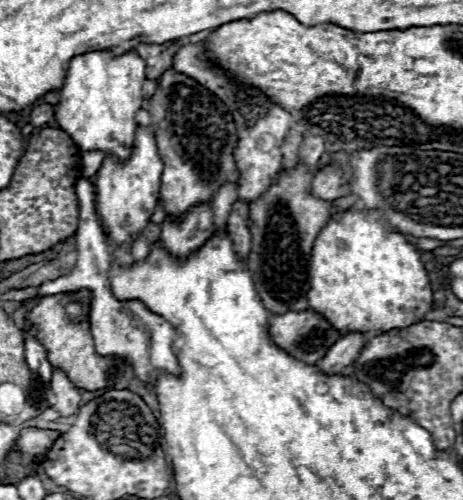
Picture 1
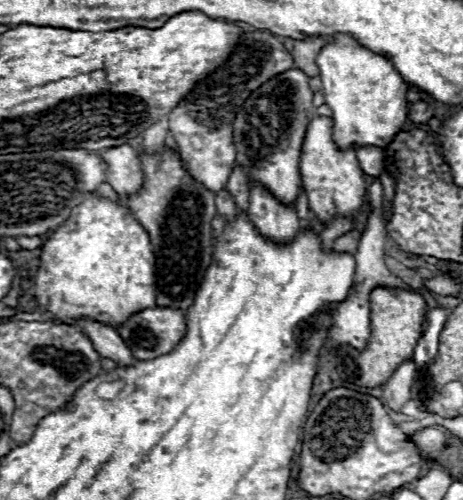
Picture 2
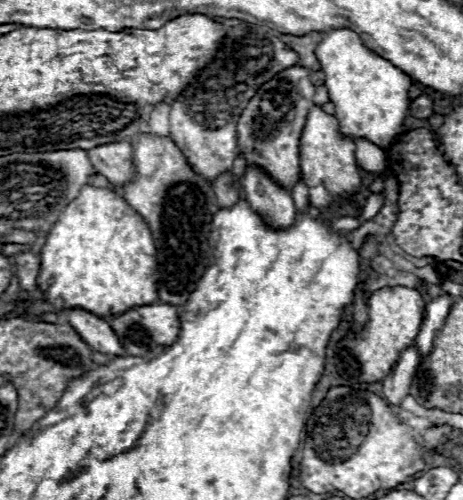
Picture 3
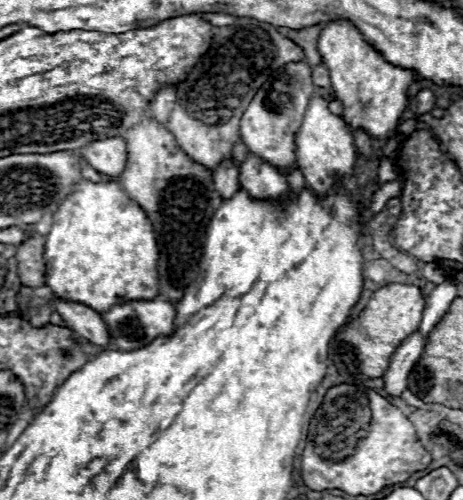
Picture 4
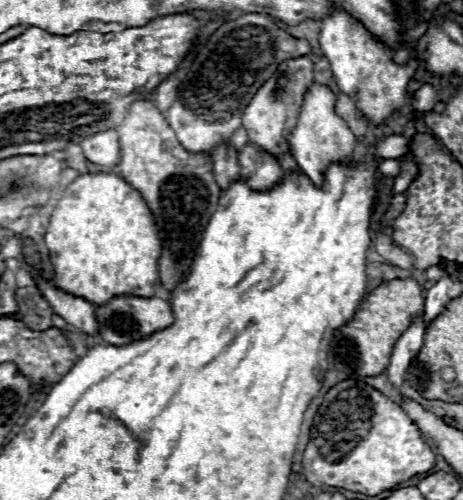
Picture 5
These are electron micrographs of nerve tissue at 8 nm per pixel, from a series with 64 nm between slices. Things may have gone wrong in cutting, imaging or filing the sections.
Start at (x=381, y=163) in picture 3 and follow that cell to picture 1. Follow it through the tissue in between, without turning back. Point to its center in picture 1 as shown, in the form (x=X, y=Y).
(x=91, y=161)

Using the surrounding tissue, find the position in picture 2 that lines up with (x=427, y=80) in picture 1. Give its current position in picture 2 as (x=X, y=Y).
(x=35, y=80)

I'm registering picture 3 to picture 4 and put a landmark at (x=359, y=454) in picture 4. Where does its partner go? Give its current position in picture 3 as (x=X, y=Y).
(x=359, y=454)

